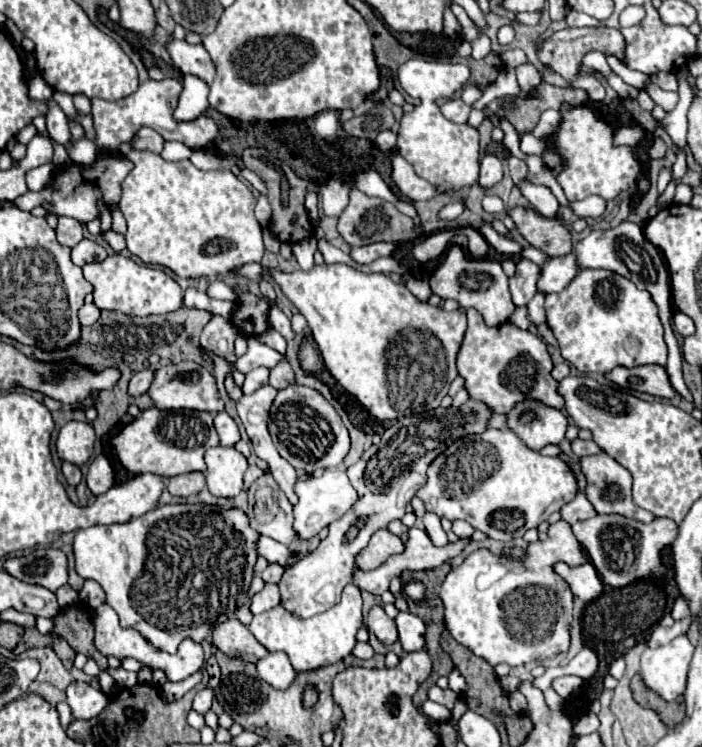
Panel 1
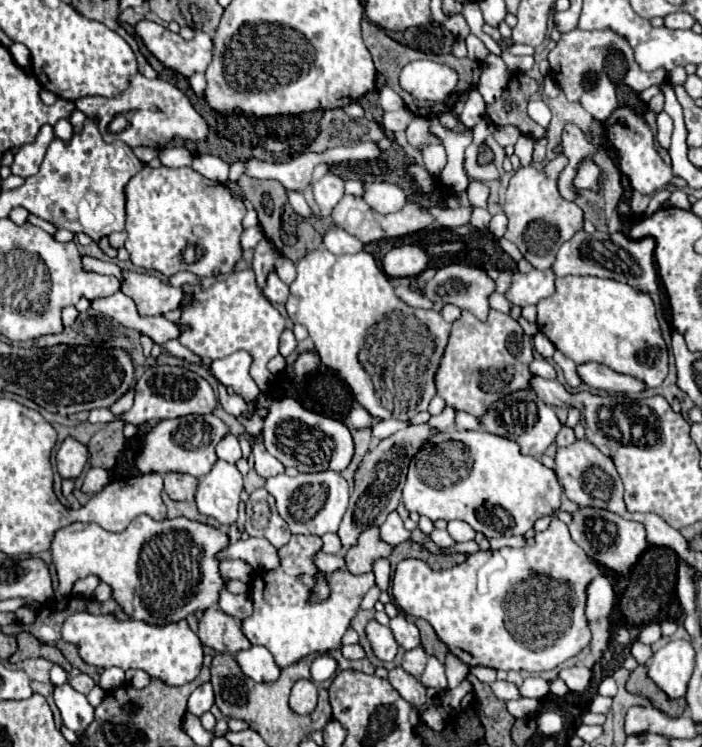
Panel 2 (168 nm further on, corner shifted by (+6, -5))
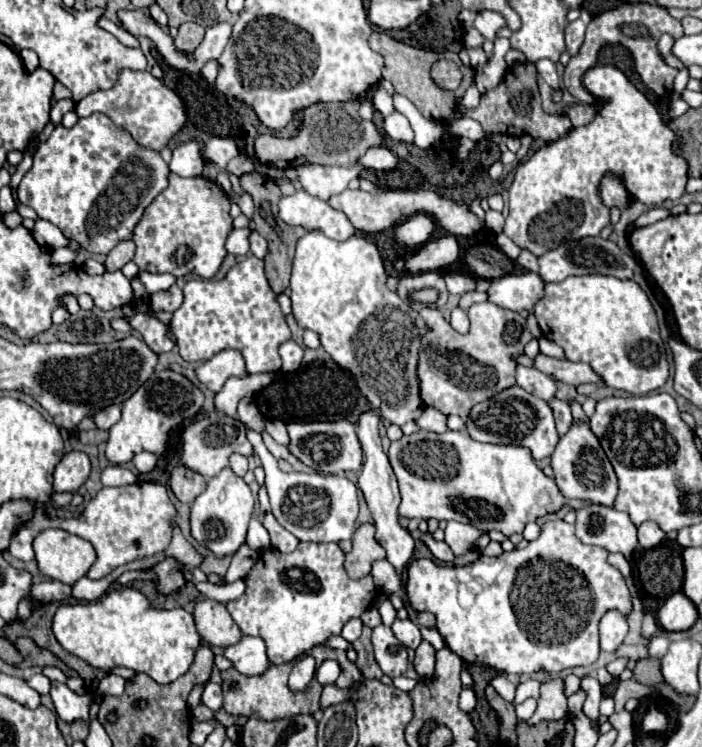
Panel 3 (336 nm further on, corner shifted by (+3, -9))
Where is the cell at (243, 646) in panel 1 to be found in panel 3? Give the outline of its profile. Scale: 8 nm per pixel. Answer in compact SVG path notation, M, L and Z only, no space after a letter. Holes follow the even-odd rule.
M212 599L196 601L194 623L202 641L208 645L228 647L232 643L238 643L242 637L234 619L228 615L226 605L220 601L212 601Z

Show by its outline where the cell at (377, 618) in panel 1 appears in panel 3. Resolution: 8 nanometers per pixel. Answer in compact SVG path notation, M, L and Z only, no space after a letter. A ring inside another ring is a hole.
M386 625L374 627L372 643L374 643L374 657L380 665L380 669L392 679L400 677L408 667L408 651L394 637L392 629Z

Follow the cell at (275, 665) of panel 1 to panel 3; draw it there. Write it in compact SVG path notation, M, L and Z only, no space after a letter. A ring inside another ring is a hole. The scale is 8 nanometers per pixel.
M242 635L238 643L224 647L224 657L230 659L234 667L244 675L260 675L270 665L264 639L252 635Z

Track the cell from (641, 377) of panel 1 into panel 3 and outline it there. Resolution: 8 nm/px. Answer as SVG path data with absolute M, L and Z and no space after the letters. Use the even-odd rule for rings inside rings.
M538 353L532 361L532 367L536 367L538 371L542 371L546 375L552 375L558 381L570 383L570 385L580 385L580 383L602 385L602 379L586 363L574 363L568 359L554 359L554 357L546 357L546 355Z

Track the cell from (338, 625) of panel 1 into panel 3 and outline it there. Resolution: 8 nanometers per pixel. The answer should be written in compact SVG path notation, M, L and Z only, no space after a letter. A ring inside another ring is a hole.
M300 543L292 553L264 549L244 577L246 591L240 599L228 601L226 609L246 635L258 635L266 641L266 655L270 663L288 663L316 645L326 643L330 635L340 635L346 621L360 617L376 603L378 589L372 575L350 579L344 569L344 551L336 543Z

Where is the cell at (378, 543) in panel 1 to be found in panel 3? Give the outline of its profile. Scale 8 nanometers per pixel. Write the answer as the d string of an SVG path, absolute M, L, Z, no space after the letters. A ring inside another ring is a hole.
M362 523L352 537L354 547L350 553L346 553L346 563L344 563L344 567L352 579L366 577L372 569L372 563L386 557L386 551L376 541L374 531L376 529L372 523Z

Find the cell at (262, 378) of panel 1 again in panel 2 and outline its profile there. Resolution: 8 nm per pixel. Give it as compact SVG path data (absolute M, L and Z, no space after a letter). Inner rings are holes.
M233 271L225 281L217 281L209 289L193 293L197 305L185 307L179 323L189 329L179 337L181 345L197 353L199 357L221 357L239 349L245 349L253 357L251 379L257 383L261 391L269 389L273 375L267 369L267 361L279 353L279 337L285 329L285 319L281 313L265 299L263 291L255 283L255 273Z

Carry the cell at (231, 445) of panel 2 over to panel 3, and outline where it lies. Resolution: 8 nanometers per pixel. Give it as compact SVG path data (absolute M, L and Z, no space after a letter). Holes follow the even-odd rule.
M232 455L230 457L230 467L238 477L244 477L244 473L248 471L248 459L242 455Z

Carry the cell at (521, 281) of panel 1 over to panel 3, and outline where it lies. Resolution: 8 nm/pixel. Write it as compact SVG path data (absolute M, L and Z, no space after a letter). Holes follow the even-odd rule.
M522 249L522 253L518 255L516 263L518 263L518 265L522 265L524 269L528 269L528 271L538 271L538 261L536 261L536 255L532 255L528 249Z

